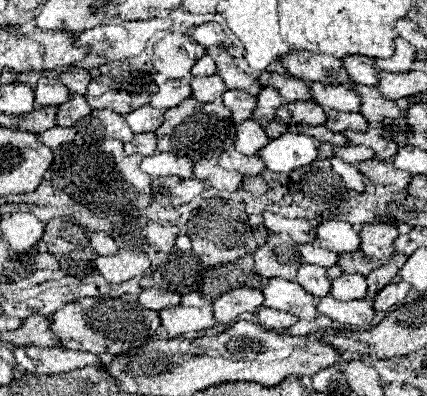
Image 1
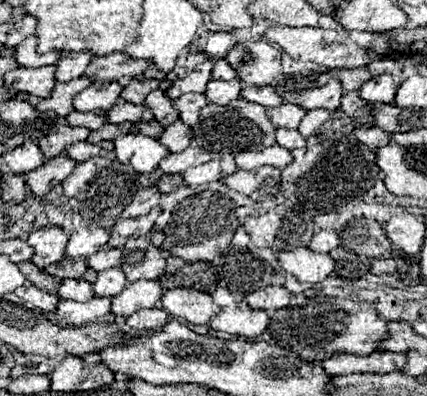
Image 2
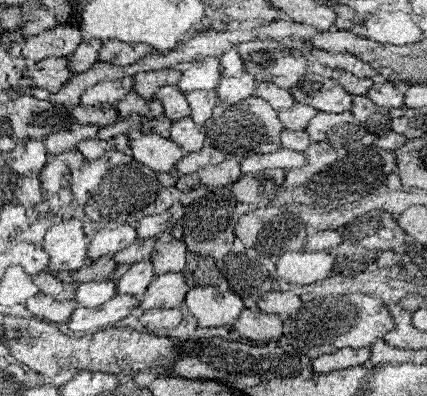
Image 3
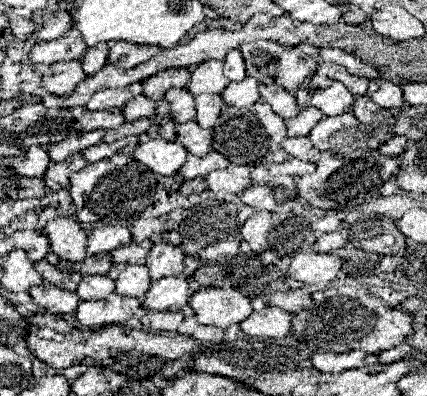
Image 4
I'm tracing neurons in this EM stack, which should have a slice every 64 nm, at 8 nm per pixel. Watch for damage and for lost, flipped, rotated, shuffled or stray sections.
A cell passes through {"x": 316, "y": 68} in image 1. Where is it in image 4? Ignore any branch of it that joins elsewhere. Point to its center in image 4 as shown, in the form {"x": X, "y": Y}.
{"x": 122, "y": 54}

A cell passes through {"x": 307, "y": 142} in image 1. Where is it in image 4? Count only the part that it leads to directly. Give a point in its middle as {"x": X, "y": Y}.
{"x": 164, "y": 158}

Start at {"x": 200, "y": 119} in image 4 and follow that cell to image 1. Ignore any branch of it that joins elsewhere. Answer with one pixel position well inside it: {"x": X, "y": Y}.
{"x": 242, "y": 104}

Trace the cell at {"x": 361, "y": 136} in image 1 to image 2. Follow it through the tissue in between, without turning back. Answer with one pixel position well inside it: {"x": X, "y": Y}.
{"x": 56, "y": 143}

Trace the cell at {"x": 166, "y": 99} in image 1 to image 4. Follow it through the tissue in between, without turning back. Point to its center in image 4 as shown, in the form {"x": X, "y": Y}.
{"x": 283, "y": 103}

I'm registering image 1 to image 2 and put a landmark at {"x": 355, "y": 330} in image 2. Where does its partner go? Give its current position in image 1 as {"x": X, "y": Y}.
{"x": 71, "y": 326}

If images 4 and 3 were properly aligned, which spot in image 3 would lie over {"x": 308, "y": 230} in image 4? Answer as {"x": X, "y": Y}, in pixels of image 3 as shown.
{"x": 299, "y": 227}

